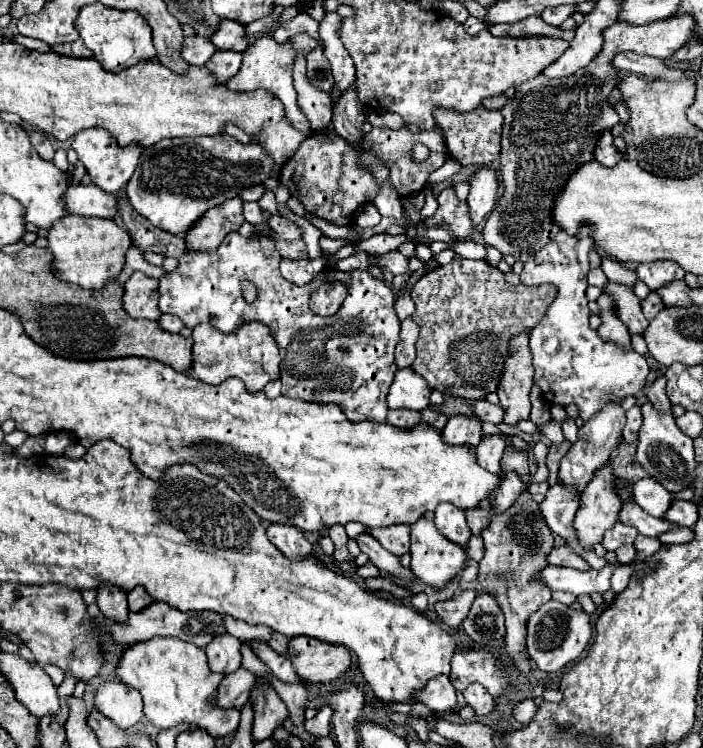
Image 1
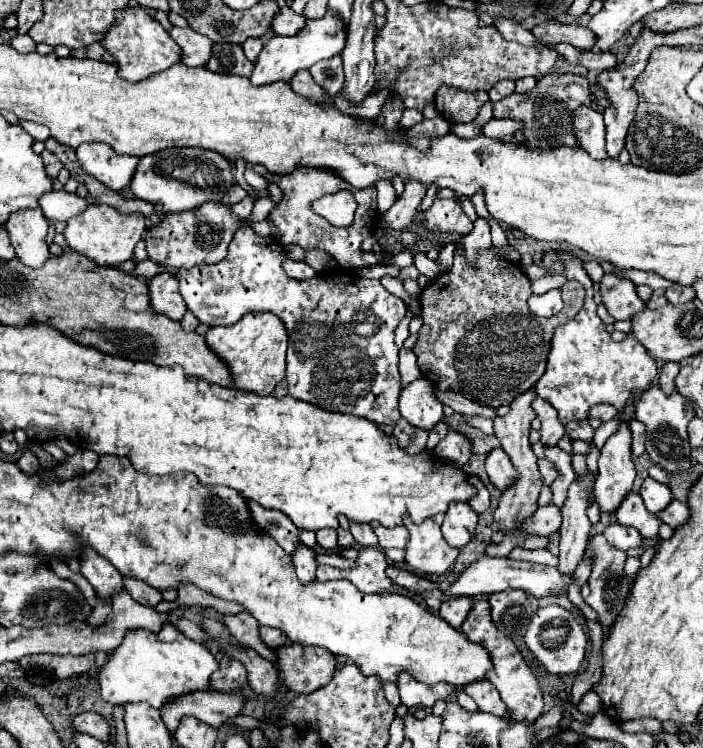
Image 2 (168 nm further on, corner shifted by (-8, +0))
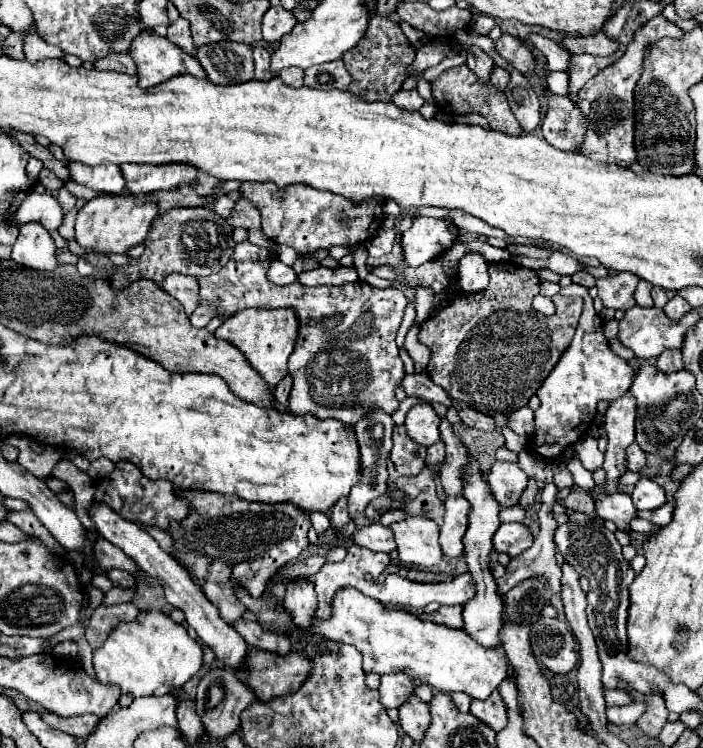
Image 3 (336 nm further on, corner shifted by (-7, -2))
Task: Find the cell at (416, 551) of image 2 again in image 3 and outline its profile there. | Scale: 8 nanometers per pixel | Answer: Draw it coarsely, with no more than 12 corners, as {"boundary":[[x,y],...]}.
{"boundary":[[409,516],[389,526],[407,568],[441,562],[439,526]]}

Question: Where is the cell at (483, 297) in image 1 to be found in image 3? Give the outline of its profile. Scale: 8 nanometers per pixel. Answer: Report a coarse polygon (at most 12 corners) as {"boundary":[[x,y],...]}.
{"boundary":[[489,264],[419,332],[429,378],[493,418],[527,406],[583,302],[531,306],[535,270]]}

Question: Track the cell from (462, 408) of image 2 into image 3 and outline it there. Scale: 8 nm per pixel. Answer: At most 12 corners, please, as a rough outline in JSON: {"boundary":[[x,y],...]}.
{"boundary":[[407,374],[407,396],[451,406],[451,396],[433,384],[429,374]]}

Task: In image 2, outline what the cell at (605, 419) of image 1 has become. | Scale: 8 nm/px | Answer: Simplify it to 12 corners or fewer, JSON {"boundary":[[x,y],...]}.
{"boundary":[[594,474],[578,476],[562,506],[560,570],[584,554]]}

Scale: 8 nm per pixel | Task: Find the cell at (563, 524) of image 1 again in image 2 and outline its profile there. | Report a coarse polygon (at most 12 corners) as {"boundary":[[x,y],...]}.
{"boundary":[[546,504],[522,524],[528,534],[560,532],[560,508]]}

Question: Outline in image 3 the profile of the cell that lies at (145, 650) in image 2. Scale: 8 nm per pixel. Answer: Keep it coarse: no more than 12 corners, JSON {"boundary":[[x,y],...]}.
{"boundary":[[159,610],[117,622],[95,676],[163,696],[203,666],[201,646]]}

